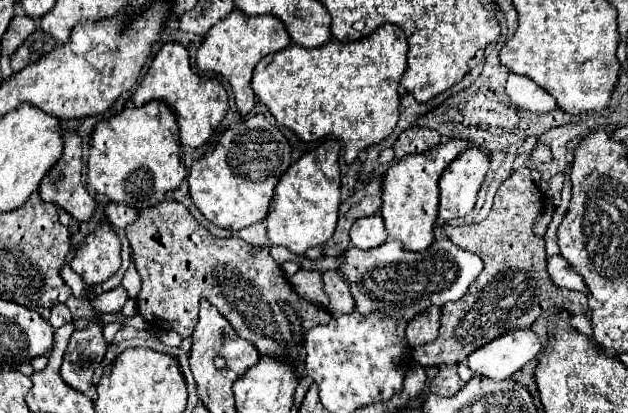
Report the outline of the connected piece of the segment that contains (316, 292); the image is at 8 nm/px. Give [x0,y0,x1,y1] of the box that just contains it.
[289,270,329,306]

